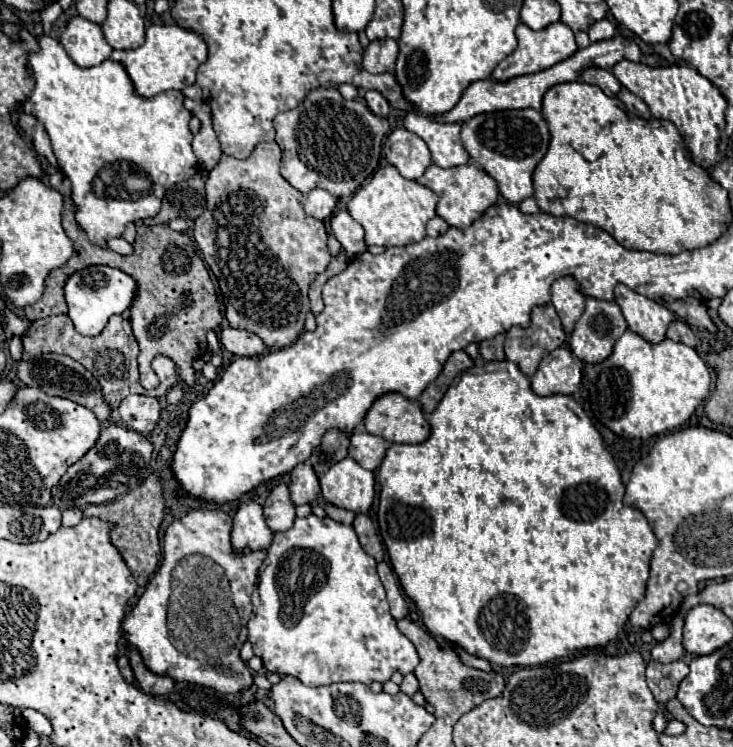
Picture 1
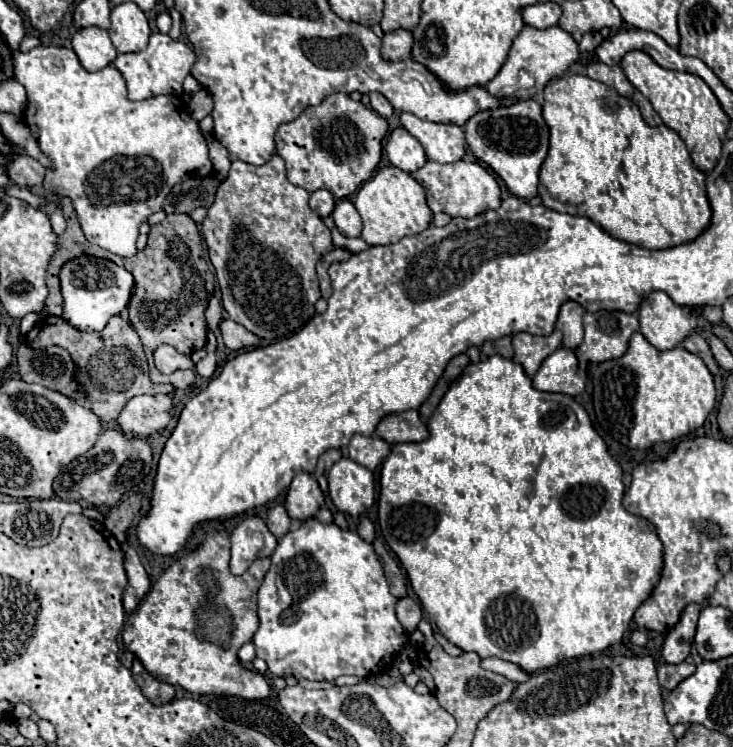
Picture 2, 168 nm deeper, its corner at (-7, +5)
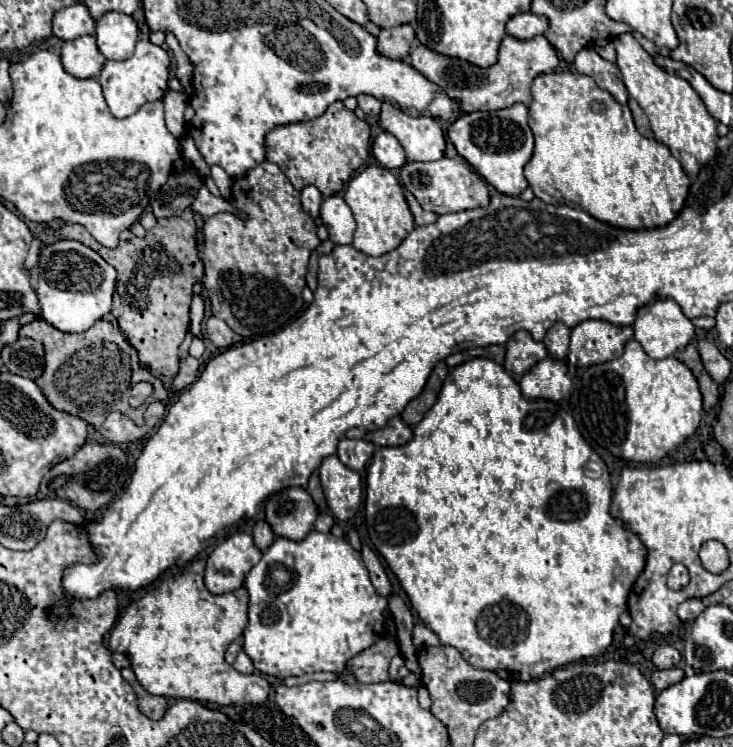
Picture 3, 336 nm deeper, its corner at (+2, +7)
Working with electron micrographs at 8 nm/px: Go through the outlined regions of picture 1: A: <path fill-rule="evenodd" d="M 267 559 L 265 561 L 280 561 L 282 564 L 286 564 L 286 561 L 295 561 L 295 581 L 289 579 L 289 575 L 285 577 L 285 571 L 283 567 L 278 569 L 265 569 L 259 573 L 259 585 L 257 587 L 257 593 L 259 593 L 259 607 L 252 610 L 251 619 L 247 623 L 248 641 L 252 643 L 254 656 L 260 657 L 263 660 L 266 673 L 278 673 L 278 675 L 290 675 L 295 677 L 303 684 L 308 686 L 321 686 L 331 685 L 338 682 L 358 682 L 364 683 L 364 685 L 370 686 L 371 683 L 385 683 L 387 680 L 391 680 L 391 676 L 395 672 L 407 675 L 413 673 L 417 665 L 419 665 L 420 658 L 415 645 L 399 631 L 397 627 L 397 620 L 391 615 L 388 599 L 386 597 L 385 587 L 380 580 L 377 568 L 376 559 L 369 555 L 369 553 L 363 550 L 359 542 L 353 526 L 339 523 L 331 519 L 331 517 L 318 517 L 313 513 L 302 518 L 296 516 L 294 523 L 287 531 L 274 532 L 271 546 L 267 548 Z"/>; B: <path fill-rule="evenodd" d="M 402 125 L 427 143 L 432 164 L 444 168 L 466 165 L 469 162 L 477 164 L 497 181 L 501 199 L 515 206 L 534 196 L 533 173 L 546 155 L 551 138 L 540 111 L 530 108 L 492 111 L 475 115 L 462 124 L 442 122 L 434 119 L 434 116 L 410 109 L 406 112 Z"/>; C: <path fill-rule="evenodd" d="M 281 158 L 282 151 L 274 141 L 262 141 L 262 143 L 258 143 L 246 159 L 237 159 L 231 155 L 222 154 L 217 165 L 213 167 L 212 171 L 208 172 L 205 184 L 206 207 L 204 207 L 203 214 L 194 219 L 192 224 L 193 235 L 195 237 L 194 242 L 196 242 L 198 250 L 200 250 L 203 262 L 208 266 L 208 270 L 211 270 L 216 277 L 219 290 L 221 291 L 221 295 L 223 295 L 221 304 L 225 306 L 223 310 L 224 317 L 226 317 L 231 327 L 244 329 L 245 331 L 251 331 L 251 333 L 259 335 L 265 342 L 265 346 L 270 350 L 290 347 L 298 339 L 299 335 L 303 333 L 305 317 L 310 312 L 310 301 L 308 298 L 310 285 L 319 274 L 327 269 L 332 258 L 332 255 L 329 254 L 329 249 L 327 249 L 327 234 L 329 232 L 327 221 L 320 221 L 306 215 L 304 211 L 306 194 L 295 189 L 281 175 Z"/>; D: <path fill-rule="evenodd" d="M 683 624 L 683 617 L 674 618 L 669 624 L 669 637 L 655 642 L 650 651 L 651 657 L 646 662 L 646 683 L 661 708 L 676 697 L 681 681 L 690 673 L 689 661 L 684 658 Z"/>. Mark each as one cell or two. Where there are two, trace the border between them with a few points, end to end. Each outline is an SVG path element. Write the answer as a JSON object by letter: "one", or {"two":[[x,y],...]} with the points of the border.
{"A":"one","B":{"two":[[462,124],[459,131],[460,141],[471,161]]},"C":"one","D":{"two":[[683,658],[676,658],[669,662],[659,662],[650,659]]}}

